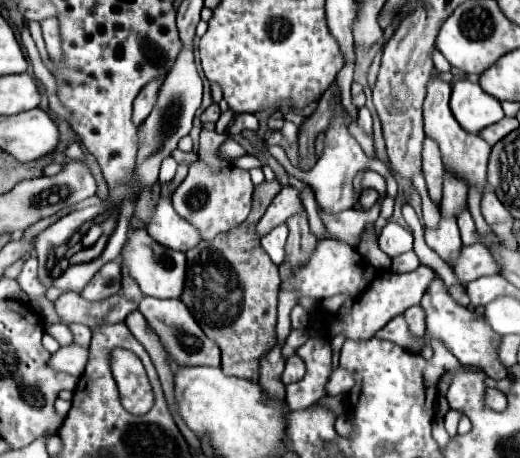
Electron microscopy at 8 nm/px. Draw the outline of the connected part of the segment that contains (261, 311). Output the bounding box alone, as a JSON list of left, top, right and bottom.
[181,179,281,383]

